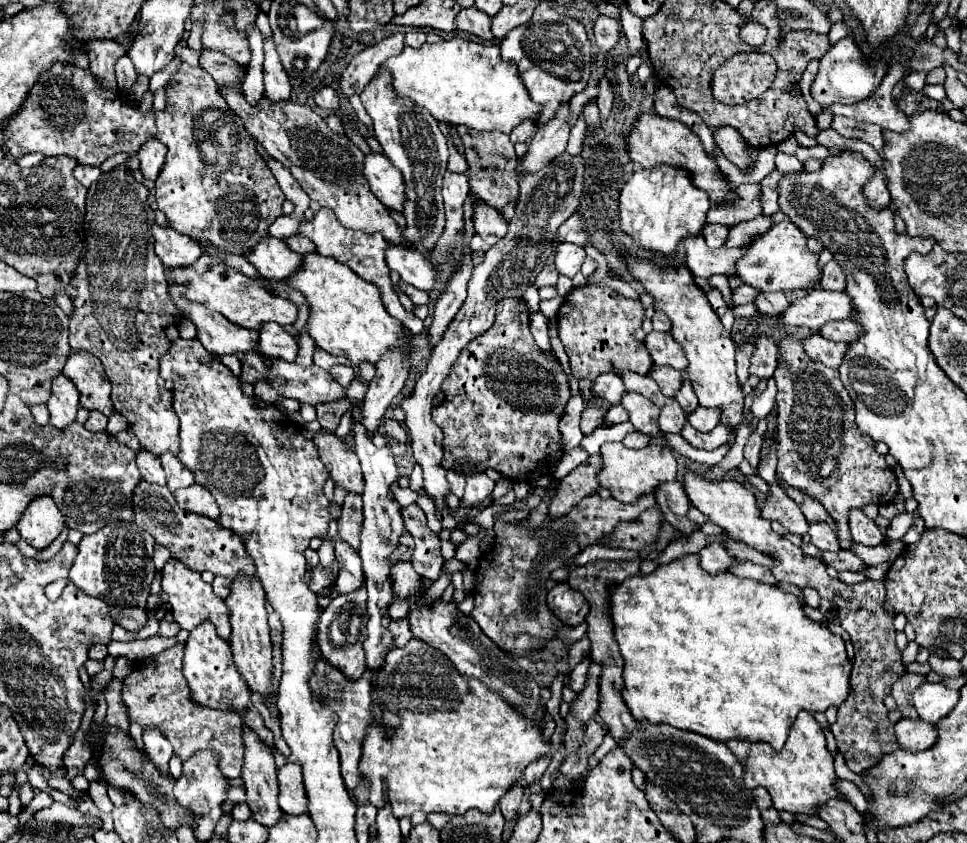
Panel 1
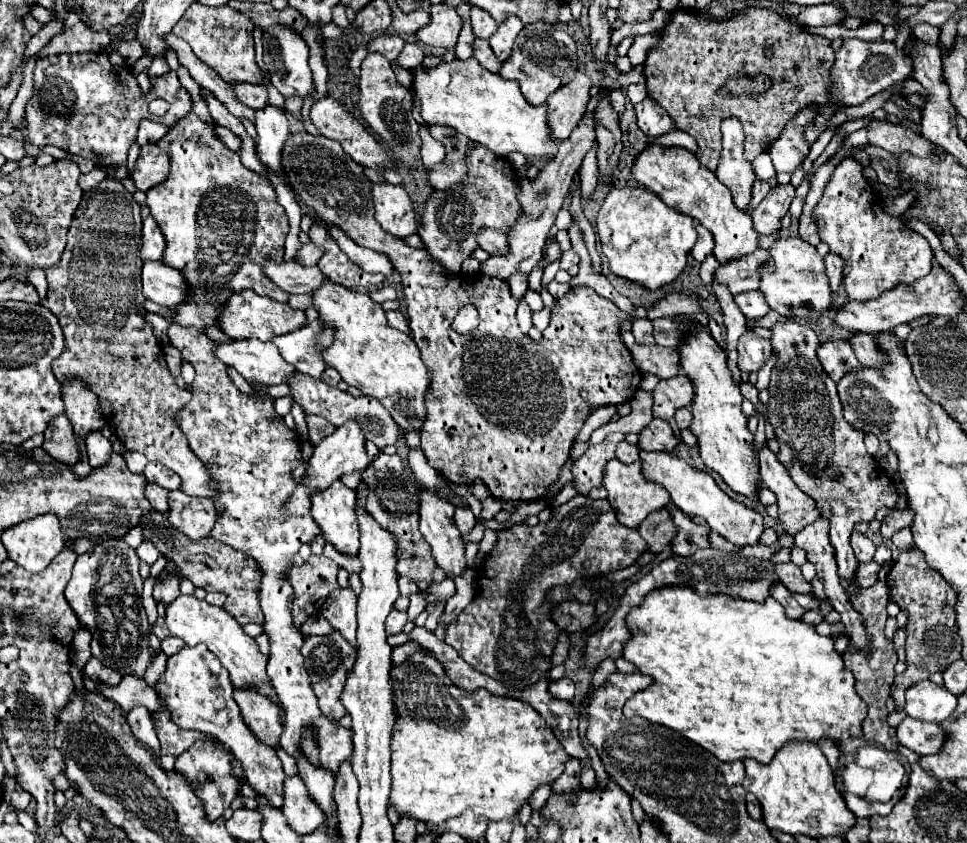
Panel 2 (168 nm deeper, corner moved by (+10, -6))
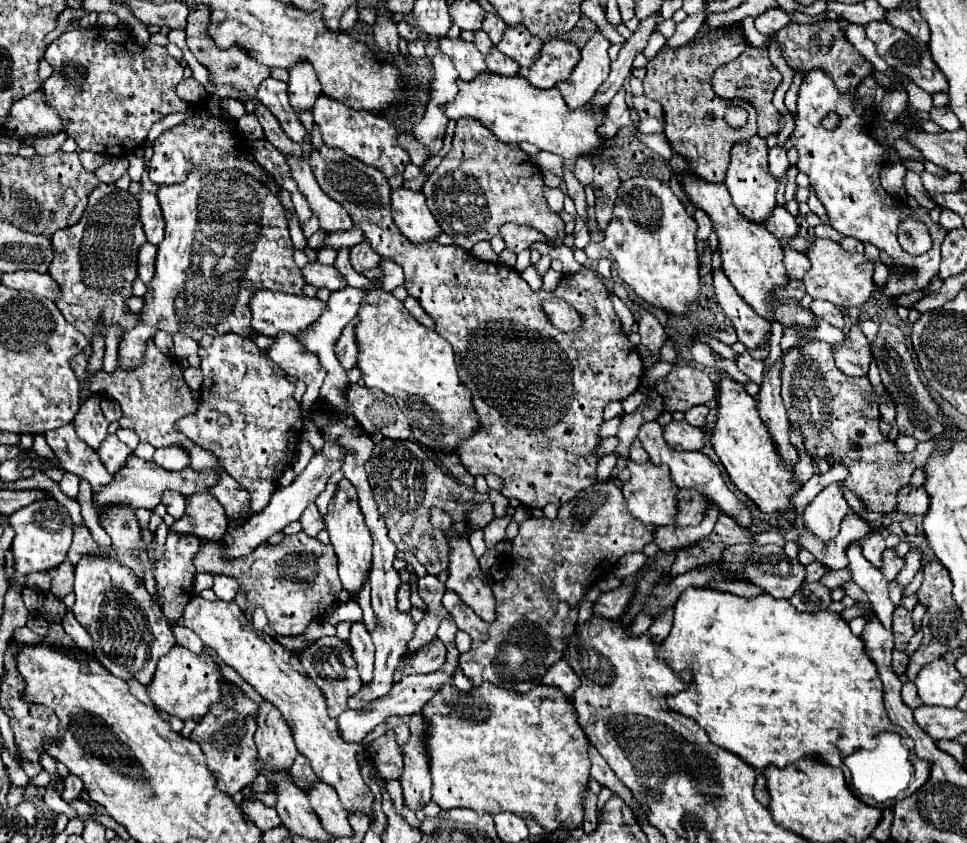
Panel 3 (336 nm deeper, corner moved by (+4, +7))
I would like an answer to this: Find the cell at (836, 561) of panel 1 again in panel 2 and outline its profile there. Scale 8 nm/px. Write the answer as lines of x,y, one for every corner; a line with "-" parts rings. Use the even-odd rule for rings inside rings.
869,562
869,564
859,564
859,568
855,570
855,582
861,588
869,588
877,582
877,574
879,574
879,564
877,562

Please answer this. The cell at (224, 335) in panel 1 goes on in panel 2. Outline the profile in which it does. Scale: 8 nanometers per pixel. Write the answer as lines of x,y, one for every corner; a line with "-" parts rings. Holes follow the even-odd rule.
255,338
221,342
215,346
215,356
243,374
251,386
283,384
285,378
295,372
271,342
257,342

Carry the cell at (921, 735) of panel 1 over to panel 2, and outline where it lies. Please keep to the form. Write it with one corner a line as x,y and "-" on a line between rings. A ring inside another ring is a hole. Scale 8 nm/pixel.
907,716
897,726
897,740
901,746
913,750
915,754
925,756
941,750
941,742
945,742
945,734
941,734
941,728
937,724
917,722

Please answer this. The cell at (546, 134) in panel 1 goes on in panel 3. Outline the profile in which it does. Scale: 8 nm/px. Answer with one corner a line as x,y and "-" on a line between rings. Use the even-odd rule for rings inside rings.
597,29
581,49
581,61
573,69
571,77
557,83
557,89
561,91
569,109
585,107
587,101
591,101
595,95
595,89
599,89
599,85
607,79
611,63
607,55
609,45
609,39
601,33
601,29

